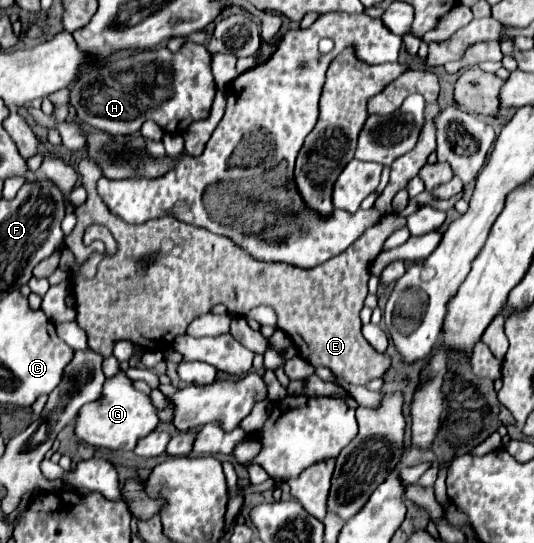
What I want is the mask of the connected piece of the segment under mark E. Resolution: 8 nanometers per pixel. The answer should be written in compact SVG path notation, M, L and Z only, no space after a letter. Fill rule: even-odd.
M84 158L78 164L78 174L80 174L82 186L88 192L88 198L82 206L78 206L74 210L78 222L72 230L72 234L66 238L66 246L74 252L78 262L86 260L92 254L92 250L98 250L98 244L84 246L84 242L82 242L84 230L92 224L106 226L118 242L118 252L112 258L104 258L100 262L98 274L92 280L86 280L80 276L74 276L74 280L72 280L72 290L76 294L76 324L88 334L88 346L92 350L100 352L102 356L110 356L114 340L130 340L132 344L138 344L146 350L164 350L164 348L172 346L176 336L186 332L188 324L194 318L208 314L216 304L224 304L230 312L234 312L238 316L244 316L252 308L266 304L276 310L278 326L292 338L300 356L306 358L312 366L330 368L338 378L346 380L348 384L360 384L360 386L364 386L372 378L380 378L388 370L390 358L386 354L378 354L376 350L372 350L360 332L360 328L362 328L360 310L362 310L364 298L368 294L370 264L380 254L386 238L392 232L406 226L404 216L400 216L396 212L382 216L346 252L338 254L336 258L332 258L316 268L304 270L304 268L298 268L298 266L286 264L286 262L254 260L242 248L238 248L236 242L232 242L230 238L216 236L204 228L184 224L172 216L162 216L162 218L150 220L148 224L130 226L130 224L122 222L120 218L116 218L114 214L110 214L110 210L106 208L106 204L100 200L100 196L96 192L96 180L102 178L102 168L98 168L98 164L94 160ZM150 256L154 256L154 260L150 260L146 266L142 266L142 260L150 258Z

